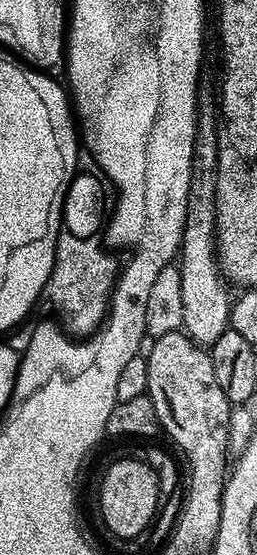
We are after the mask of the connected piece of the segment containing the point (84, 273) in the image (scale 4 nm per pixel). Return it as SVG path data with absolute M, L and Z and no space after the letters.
M73 231L61 237L59 251L57 251L57 305L65 313L65 323L69 329L86 333L89 323L95 319L113 319L113 303L105 299L107 291L117 291L117 285L111 283L113 275L113 263L105 255L105 249L109 249L107 237L101 237L97 231L95 235L75 235Z

